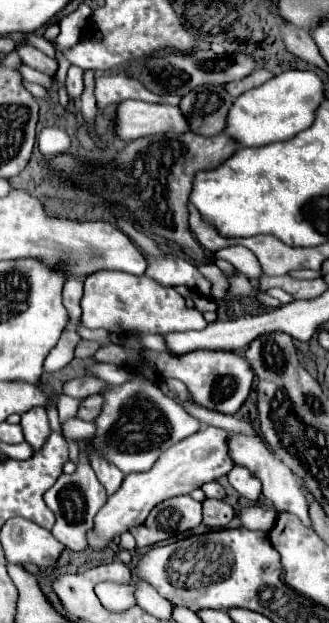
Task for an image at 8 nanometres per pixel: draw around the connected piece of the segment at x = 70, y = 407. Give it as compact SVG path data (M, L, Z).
M60 394L58 398L58 414L60 414L60 422L64 422L66 418L74 418L78 408L80 408L80 402L78 398L72 398L72 396L66 396L66 394Z

